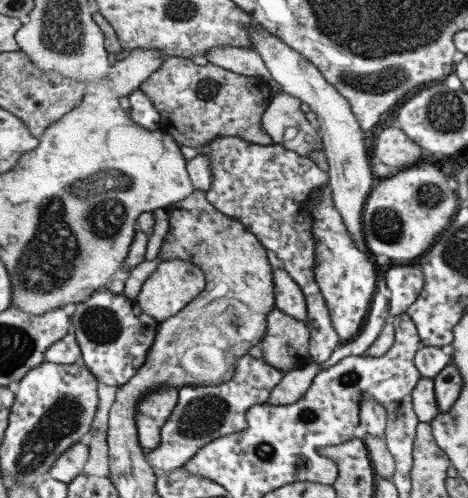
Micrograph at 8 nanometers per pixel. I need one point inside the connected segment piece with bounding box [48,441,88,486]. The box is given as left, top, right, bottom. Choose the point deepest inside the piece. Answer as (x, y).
(70, 463)

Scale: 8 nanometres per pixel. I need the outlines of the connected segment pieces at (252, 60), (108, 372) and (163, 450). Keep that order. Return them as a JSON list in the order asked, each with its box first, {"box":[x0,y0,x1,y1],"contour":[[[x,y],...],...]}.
[{"box":[205,48,269,78],"contour":[[[211,48],[205,56],[208,62],[238,75],[269,78],[260,55],[249,48]]]},{"box":[69,288,158,386],"contour":[[[106,288],[75,305],[69,329],[75,335],[82,362],[95,378],[107,386],[124,385],[141,368],[153,342],[158,321],[147,316],[135,300],[115,295]]]},{"box":[144,354,287,472],"contour":[[[247,354],[239,357],[227,382],[179,387],[176,405],[160,428],[159,444],[149,452],[144,451],[151,461],[151,466],[163,472],[179,470],[204,444],[220,436],[243,430],[246,427],[246,410],[254,404],[265,403],[270,390],[287,373]]]}]

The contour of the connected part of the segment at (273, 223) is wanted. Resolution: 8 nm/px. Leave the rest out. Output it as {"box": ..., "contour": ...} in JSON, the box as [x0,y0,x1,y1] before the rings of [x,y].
{"box":[179,136,341,363],"contour":[[[224,136],[208,140],[197,148],[189,145],[179,145],[185,160],[194,156],[206,156],[210,168],[210,185],[204,191],[207,202],[225,216],[238,220],[243,226],[255,235],[255,238],[266,250],[275,252],[281,260],[283,271],[287,273],[303,293],[306,304],[304,323],[308,328],[308,355],[313,363],[322,363],[327,360],[335,347],[341,344],[330,323],[330,312],[321,296],[318,284],[315,282],[313,261],[315,256],[314,236],[311,230],[310,207],[307,205],[310,192],[315,187],[321,187],[327,182],[327,175],[311,159],[299,156],[296,152],[283,148],[280,144],[258,145],[248,143],[246,140],[235,136]]]}

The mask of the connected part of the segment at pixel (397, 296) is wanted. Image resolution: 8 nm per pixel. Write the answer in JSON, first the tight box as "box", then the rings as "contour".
{"box":[385,265,423,315],"contour":[[[413,265],[389,268],[385,272],[385,286],[389,290],[388,307],[391,315],[405,313],[423,286],[422,271]]]}

